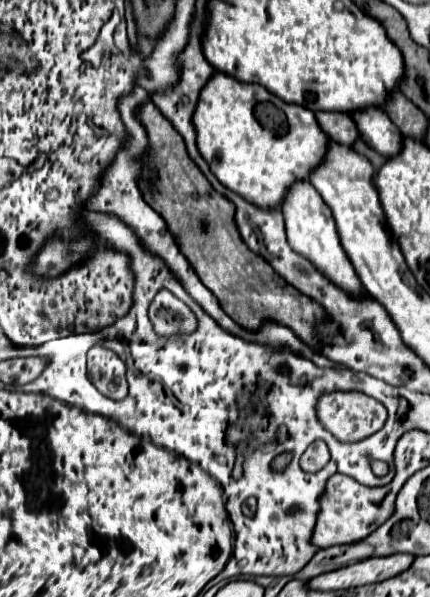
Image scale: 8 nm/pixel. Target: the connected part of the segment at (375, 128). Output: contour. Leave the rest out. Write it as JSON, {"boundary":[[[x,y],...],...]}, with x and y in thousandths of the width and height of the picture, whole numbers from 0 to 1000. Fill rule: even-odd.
{"boundary":[[[842,186],[842,193],[819,193],[842,236],[893,263],[921,260],[930,253],[935,223],[902,199],[893,186]]]}

